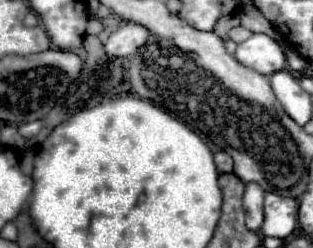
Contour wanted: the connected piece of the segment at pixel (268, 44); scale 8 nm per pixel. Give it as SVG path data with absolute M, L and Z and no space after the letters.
M252 34L248 40L240 42L236 60L260 74L274 74L288 64L282 46L266 34Z

